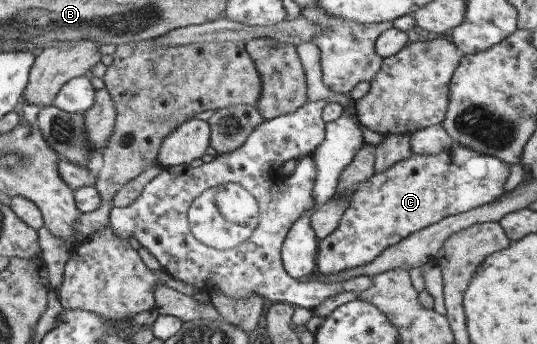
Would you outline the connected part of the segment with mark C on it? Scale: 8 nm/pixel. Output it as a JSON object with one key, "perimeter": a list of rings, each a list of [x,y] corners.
{"perimeter":[[[457,142],[450,143],[450,147],[434,155],[410,153],[406,159],[392,164],[384,171],[373,172],[364,180],[354,190],[335,230],[316,244],[315,271],[324,275],[338,275],[338,272],[370,263],[384,248],[398,243],[403,237],[413,235],[446,216],[456,215],[498,199],[504,192],[504,184],[510,173],[509,165]]]}

